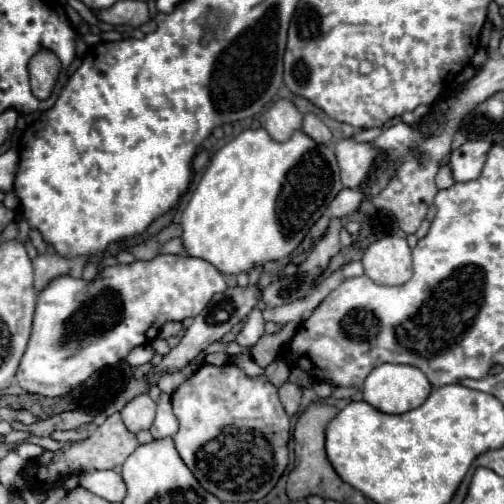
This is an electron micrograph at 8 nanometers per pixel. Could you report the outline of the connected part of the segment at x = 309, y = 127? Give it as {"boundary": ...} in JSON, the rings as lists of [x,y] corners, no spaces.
{"boundary":[[[312,112],[304,116],[302,130],[304,130],[310,138],[314,138],[316,142],[330,142],[330,140],[332,140],[332,134],[330,134],[328,126],[326,126],[316,114],[312,114]]]}

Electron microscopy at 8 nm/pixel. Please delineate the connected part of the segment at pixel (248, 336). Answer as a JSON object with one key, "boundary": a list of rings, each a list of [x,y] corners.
{"boundary":[[[254,308],[250,312],[250,320],[246,320],[244,328],[240,330],[236,338],[240,338],[240,342],[258,342],[262,334],[264,334],[264,318],[262,318],[262,312]]]}

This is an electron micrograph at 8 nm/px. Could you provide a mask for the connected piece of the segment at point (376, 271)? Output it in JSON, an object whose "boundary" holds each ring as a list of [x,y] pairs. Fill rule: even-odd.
{"boundary":[[[384,236],[362,256],[364,274],[382,286],[400,286],[412,278],[412,252],[406,238]]]}

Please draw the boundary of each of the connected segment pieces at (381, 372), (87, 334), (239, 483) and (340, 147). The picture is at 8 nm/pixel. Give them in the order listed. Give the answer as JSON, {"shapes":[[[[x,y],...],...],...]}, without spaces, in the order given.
{"shapes":[[[[402,364],[376,366],[366,376],[364,386],[362,386],[364,400],[386,414],[404,414],[412,408],[418,408],[420,404],[424,404],[424,400],[428,398],[430,392],[432,392],[432,384],[424,376],[424,372],[420,372],[420,368],[416,368],[416,366],[402,366]]],[[[160,254],[148,262],[132,262],[132,264],[116,264],[106,266],[94,280],[82,280],[74,276],[56,276],[50,280],[42,292],[38,292],[38,304],[32,322],[32,334],[28,348],[22,356],[22,362],[16,372],[18,384],[30,392],[40,396],[64,396],[76,384],[82,384],[104,366],[114,366],[116,362],[124,360],[126,354],[136,348],[152,342],[160,326],[170,320],[182,322],[184,318],[198,316],[206,304],[212,300],[214,294],[224,292],[226,280],[220,270],[216,270],[210,262],[192,258],[192,256],[174,256],[174,254]]],[[[204,364],[172,394],[180,422],[172,438],[184,464],[196,480],[222,502],[264,498],[288,466],[290,418],[278,398],[278,388],[266,376],[246,376],[234,364]]],[[[344,138],[336,142],[336,158],[342,170],[342,184],[346,188],[358,188],[368,180],[378,156],[370,142],[356,142],[354,138]]]]}

